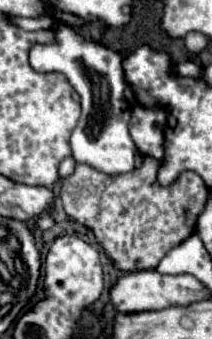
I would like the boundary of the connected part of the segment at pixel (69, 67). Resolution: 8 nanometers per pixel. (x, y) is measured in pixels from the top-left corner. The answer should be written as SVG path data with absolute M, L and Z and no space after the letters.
M56 28L56 44L34 44L30 50L30 66L40 73L62 72L80 94L82 116L70 136L70 148L76 162L88 164L106 174L122 174L134 170L136 146L128 134L130 104L124 98L126 78L122 56L106 46L82 40L72 28Z

